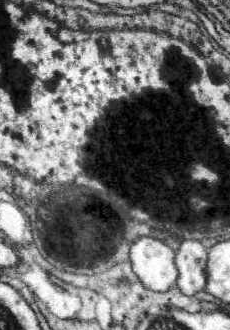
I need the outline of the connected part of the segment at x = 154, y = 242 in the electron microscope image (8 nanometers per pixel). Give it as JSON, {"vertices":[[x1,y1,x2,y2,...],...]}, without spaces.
{"vertices":[[139,237,129,251,133,273,151,291,167,291,175,287,175,251,153,237]]}

